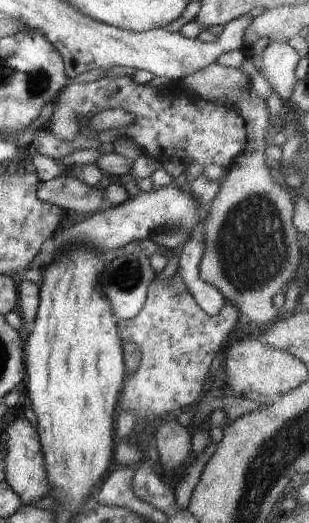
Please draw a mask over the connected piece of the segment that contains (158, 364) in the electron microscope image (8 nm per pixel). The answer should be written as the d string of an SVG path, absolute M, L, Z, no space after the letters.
M157 274L154 281L148 288L145 306L141 312L131 320L117 320L118 335L123 341L135 341L139 346L142 359L140 360L141 366L125 378L123 384L123 392L121 392L121 406L125 410L135 410L136 412L136 425L133 433L135 441L142 442L142 423L145 420L152 420L155 424L169 412L177 410L177 408L185 408L191 406L193 402L198 403L201 396L206 392L208 385L207 371L211 364L211 360L215 358L217 352L222 351L223 342L227 340L229 332L233 327L239 325L240 317L242 316L239 309L234 305L225 305L221 312L215 316L209 316L187 292L183 284L182 278L177 274L171 280L158 279Z

